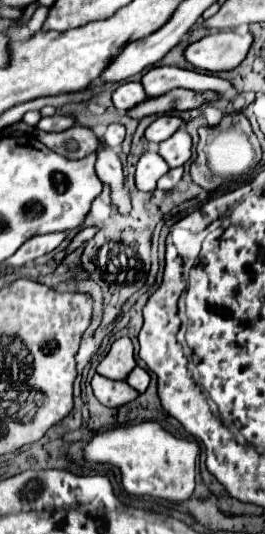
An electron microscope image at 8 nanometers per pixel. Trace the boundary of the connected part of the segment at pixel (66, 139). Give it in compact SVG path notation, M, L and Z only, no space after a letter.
M76 126L64 132L38 132L38 140L64 158L86 158L98 146L98 138L90 128Z

